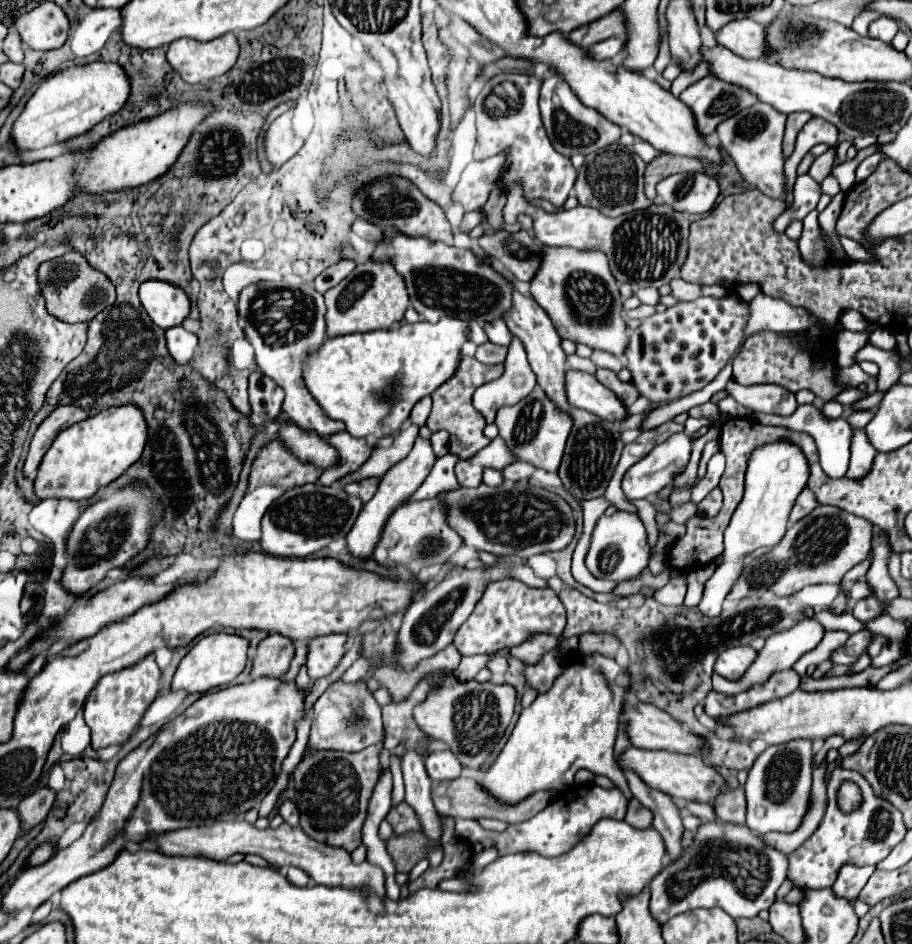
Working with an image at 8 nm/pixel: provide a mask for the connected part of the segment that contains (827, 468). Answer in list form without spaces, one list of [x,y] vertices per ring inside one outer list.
[[[804,404],[798,406],[798,410],[792,416],[778,416],[773,414],[757,413],[752,416],[754,420],[760,424],[771,426],[782,426],[792,428],[792,430],[800,430],[800,432],[808,432],[816,446],[818,446],[818,456],[820,456],[820,466],[822,470],[830,476],[830,478],[842,478],[848,472],[848,462],[850,462],[850,442],[852,442],[852,428],[846,420],[826,420],[820,414],[820,408],[814,404]]]

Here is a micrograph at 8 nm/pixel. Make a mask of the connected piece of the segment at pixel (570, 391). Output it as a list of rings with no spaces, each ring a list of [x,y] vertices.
[[[566,370],[566,396],[572,408],[588,410],[604,420],[618,422],[626,418],[626,408],[620,406],[616,394],[588,372]]]

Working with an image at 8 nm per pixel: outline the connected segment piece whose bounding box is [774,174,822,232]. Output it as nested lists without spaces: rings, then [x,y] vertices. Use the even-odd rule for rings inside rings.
[[[798,176],[796,184],[794,184],[794,204],[790,210],[786,210],[776,222],[774,228],[778,232],[784,232],[786,226],[790,224],[790,220],[802,220],[810,210],[816,208],[818,200],[820,200],[820,184],[810,176]]]

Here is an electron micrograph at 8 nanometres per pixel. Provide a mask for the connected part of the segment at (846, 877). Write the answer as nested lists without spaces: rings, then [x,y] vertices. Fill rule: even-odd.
[[[844,866],[840,870],[840,878],[834,882],[832,890],[848,900],[854,900],[860,890],[864,888],[864,884],[868,882],[868,878],[872,876],[876,868],[874,866],[864,866],[864,868],[856,868],[856,866]]]

